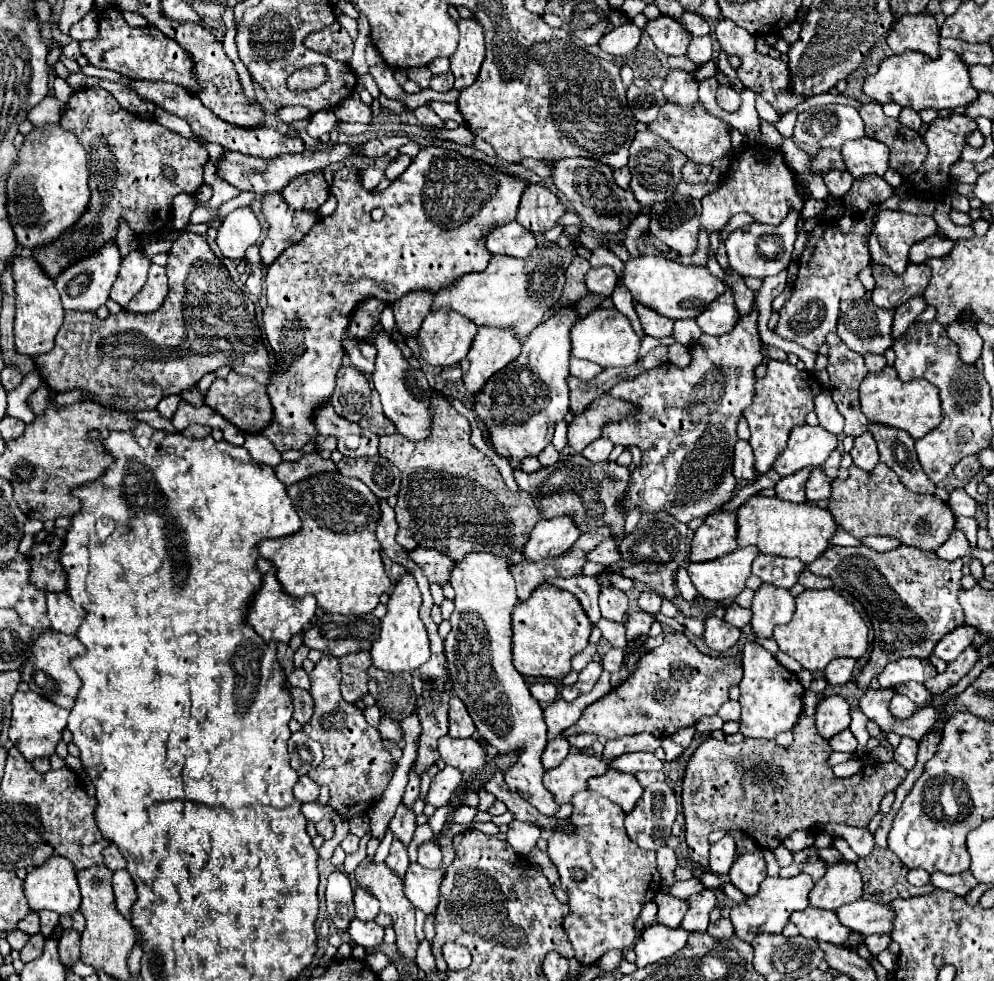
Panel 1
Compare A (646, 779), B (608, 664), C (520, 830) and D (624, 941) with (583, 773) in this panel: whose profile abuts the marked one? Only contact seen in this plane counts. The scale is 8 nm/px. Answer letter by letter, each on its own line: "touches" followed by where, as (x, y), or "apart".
A: apart
B: apart
C: apart
D: touches (577, 792)

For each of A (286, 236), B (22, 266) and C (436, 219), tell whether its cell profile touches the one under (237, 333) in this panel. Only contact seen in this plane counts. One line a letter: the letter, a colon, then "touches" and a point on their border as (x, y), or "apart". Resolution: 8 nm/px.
A: apart
B: touches (55, 337)
C: touches (264, 336)

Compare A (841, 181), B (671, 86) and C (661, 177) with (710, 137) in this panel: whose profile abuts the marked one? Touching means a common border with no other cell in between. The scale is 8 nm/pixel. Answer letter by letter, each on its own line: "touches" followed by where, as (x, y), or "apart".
A: apart
B: touches (681, 103)
C: touches (668, 142)

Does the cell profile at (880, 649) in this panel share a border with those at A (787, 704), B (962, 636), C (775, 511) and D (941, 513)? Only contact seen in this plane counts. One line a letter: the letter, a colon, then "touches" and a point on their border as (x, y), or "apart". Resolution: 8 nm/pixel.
A: apart
B: touches (945, 635)
C: touches (819, 555)
D: touches (918, 548)

